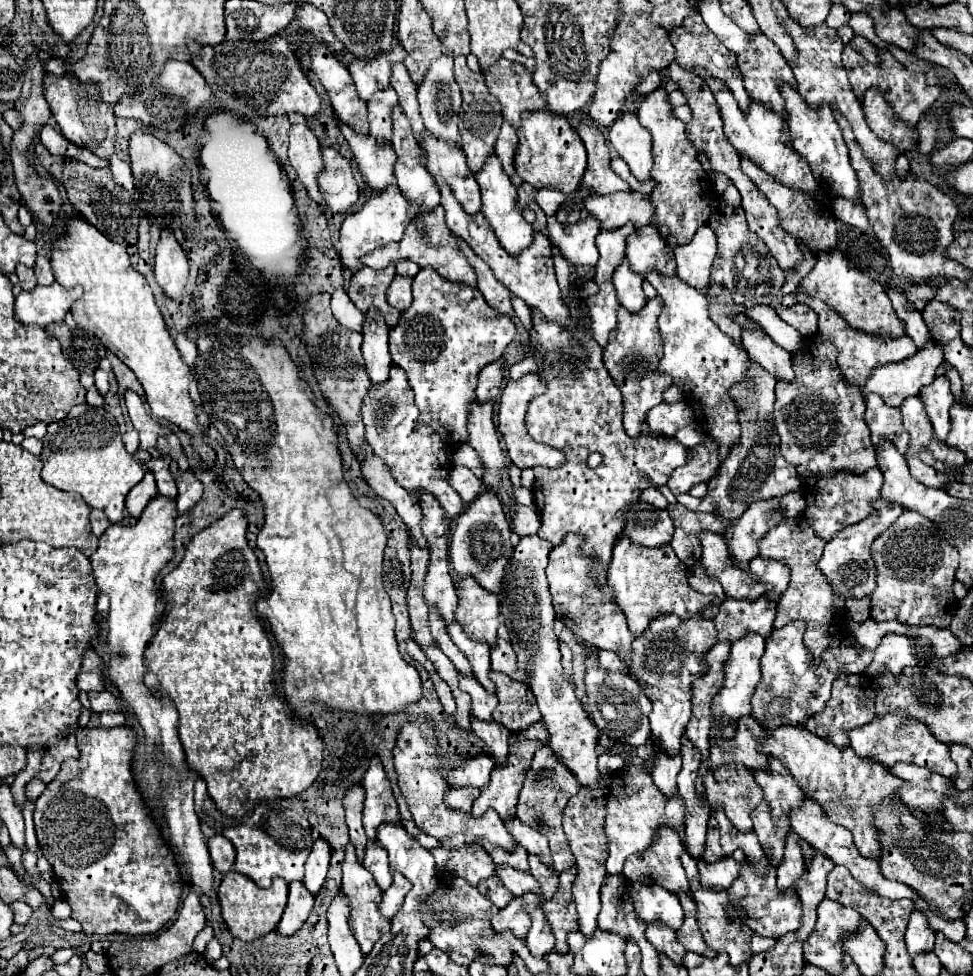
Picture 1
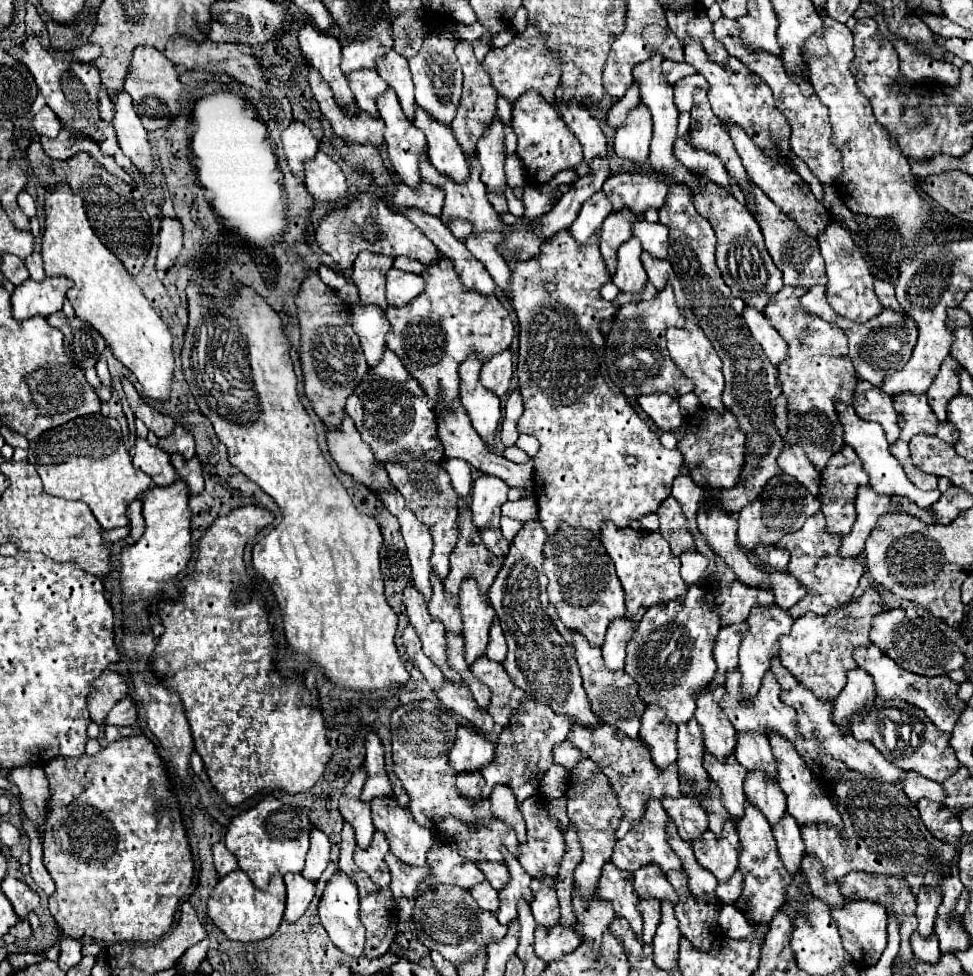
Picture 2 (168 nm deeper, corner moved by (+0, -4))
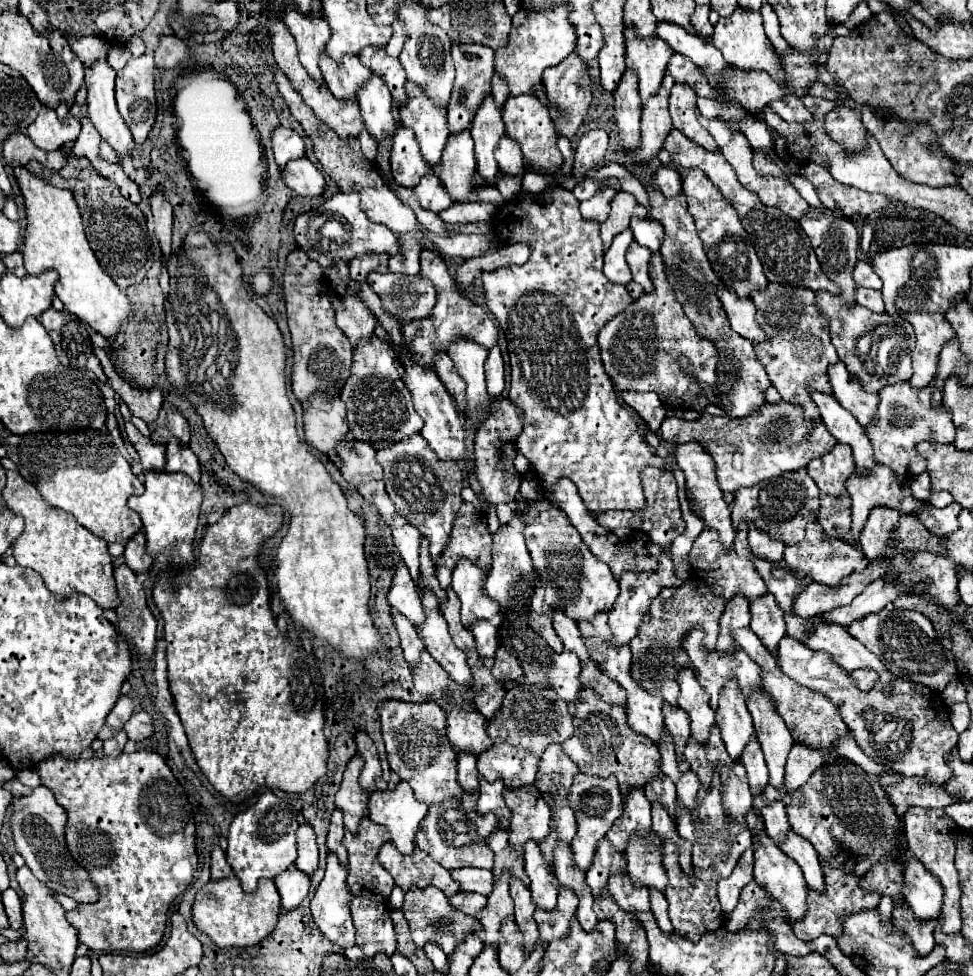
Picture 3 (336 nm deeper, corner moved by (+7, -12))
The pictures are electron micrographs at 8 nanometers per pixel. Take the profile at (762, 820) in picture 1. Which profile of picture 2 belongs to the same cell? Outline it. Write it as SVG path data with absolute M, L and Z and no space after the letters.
M761 769L749 771L747 781L745 781L745 795L751 805L755 805L771 825L783 817L787 811L785 795L779 787L777 781L767 781L767 775Z

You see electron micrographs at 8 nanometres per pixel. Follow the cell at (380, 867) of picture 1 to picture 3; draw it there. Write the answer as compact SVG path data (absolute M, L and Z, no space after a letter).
M368 817L362 819L360 829L358 829L356 835L352 835L352 833L344 835L342 845L346 847L348 859L350 859L350 865L348 865L348 887L350 887L350 891L354 895L362 895L362 897L368 897L368 899L374 899L374 901L384 901L384 903L388 901L390 891L394 887L394 881L392 881L392 875L388 871L384 871L380 861L378 861L378 851L380 851L380 847L386 841L390 841L388 829L384 829L382 825L372 823Z

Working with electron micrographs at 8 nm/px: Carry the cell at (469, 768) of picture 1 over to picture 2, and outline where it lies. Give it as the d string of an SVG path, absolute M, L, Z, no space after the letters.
M459 727L455 745L449 753L449 761L457 773L481 769L489 765L495 757L495 743L489 741L485 735L475 733L475 729Z

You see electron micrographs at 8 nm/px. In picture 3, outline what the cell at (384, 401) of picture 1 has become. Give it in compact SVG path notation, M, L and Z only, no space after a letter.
M378 337L360 341L354 349L352 375L340 393L352 435L358 441L368 441L374 449L386 449L406 435L420 433L424 427L422 417L412 407L412 395L396 367L396 355L388 347L390 345L378 341Z

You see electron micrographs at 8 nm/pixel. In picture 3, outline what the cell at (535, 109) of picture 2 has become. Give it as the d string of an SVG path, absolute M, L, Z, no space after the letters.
M508 97L508 101L502 107L502 119L506 125L506 135L520 145L522 155L532 167L532 171L554 173L562 167L564 159L556 147L558 135L554 131L548 107L538 97Z

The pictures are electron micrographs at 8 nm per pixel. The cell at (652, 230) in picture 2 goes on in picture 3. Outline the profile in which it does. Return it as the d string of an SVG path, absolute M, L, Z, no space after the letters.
M634 217L630 223L630 229L634 233L634 241L642 247L648 247L652 253L660 251L660 245L664 241L664 229L658 221L648 221L648 219L638 219Z

